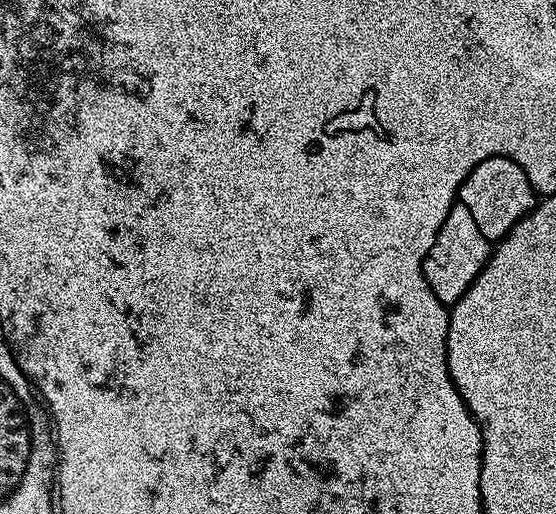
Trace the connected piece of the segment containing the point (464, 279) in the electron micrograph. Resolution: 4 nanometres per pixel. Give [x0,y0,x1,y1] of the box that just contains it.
[423,202,492,306]

